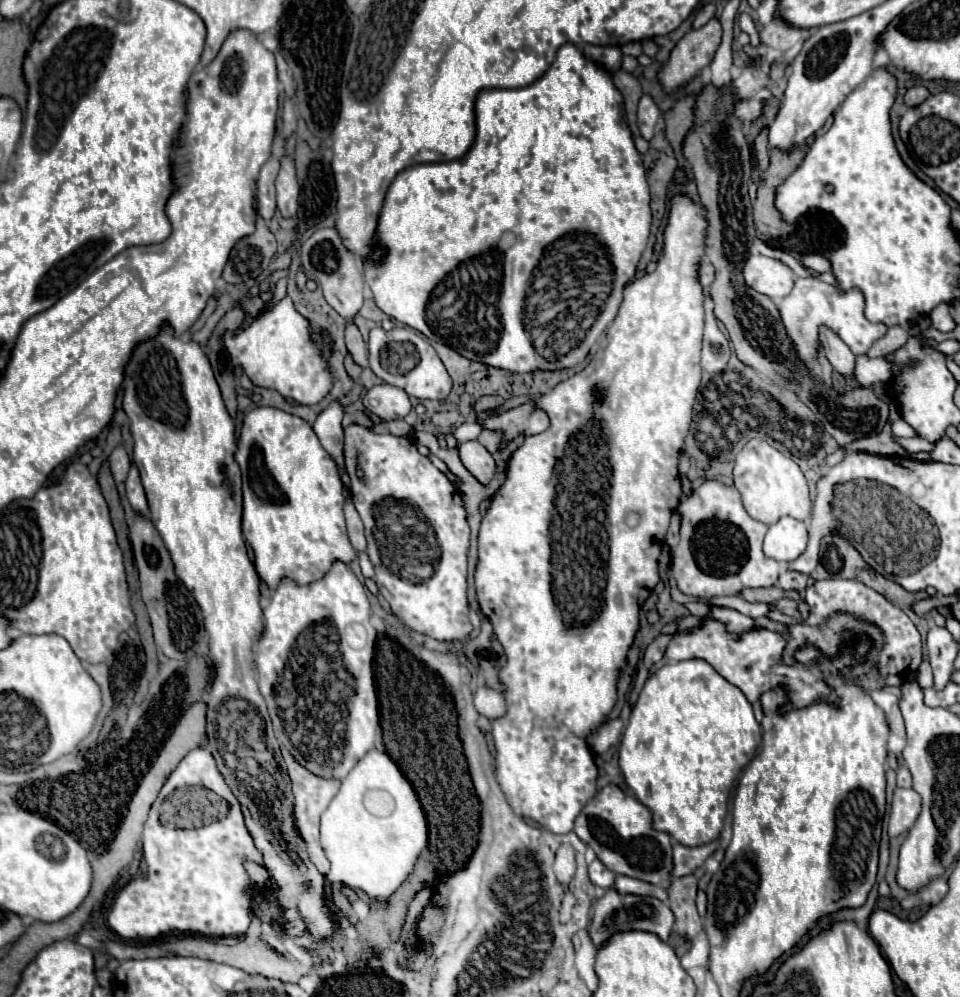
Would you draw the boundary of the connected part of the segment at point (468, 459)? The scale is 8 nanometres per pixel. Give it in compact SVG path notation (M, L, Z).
M469 440L469 442L461 442L459 446L459 456L463 466L483 484L487 484L493 474L495 474L495 460L493 456L477 442L477 440Z

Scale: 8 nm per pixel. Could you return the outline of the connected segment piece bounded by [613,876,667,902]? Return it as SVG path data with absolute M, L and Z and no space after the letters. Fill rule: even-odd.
M617 876L615 878L615 886L613 886L619 894L637 894L637 896L653 896L659 900L667 900L667 890L663 886L655 886L637 878L629 878L629 876Z

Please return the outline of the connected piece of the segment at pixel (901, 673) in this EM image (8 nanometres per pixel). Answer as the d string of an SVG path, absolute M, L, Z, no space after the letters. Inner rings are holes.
M831 578L831 580L819 580L813 586L809 586L807 594L805 594L805 602L809 604L811 614L817 622L825 622L827 618L831 618L837 612L847 612L847 614L853 614L857 620L875 624L883 632L885 646L879 652L877 672L881 674L885 684L901 686L915 678L915 672L921 664L921 636L919 636L915 624L911 622L911 618L901 608L897 608L893 602L889 602L885 596L881 596L875 590L871 590L859 582L853 582L853 580Z

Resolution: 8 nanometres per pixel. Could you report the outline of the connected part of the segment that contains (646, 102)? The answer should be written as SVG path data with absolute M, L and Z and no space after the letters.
M643 96L639 102L639 112L637 112L637 126L641 130L641 136L649 142L653 138L653 128L655 122L659 118L659 108L655 106L655 102L649 96Z

